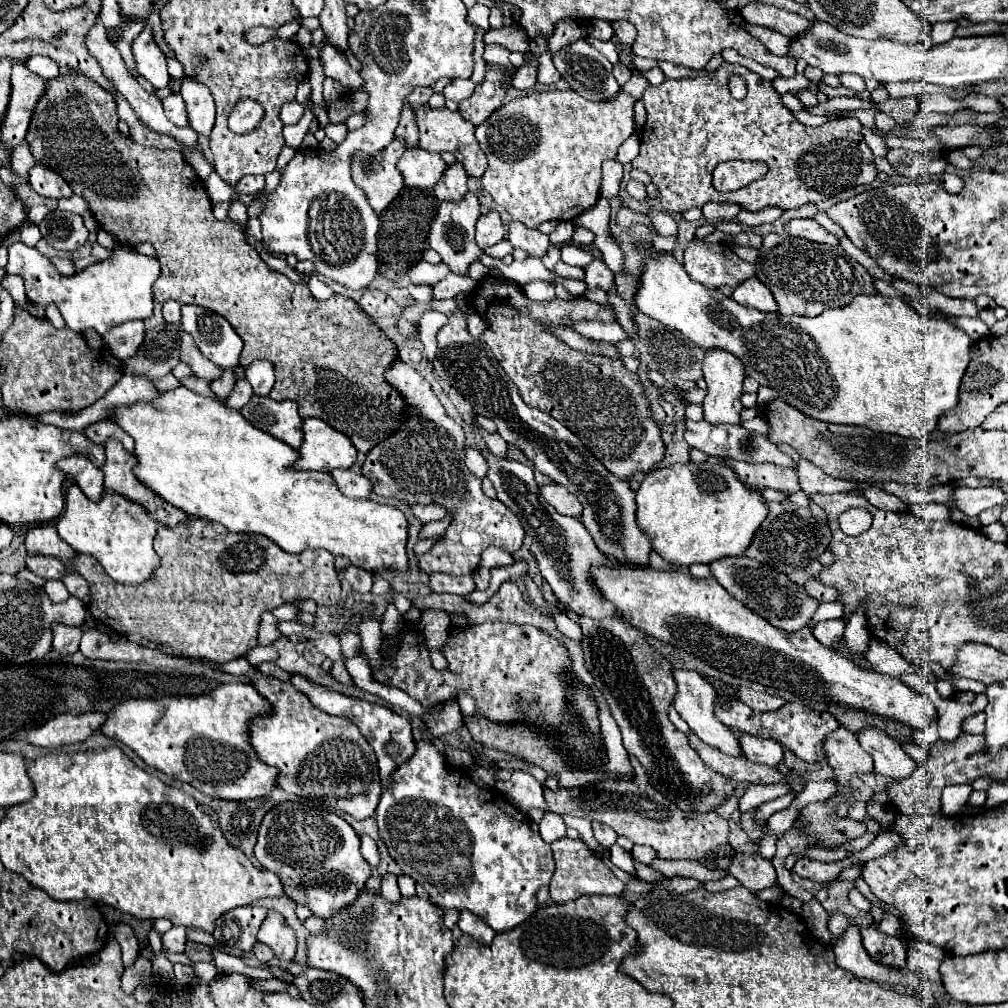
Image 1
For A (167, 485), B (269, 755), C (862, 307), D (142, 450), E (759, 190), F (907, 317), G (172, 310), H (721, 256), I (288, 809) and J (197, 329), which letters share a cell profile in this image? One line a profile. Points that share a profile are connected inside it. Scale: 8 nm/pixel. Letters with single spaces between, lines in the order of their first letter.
A D
B
C F
E
G
H
I
J

